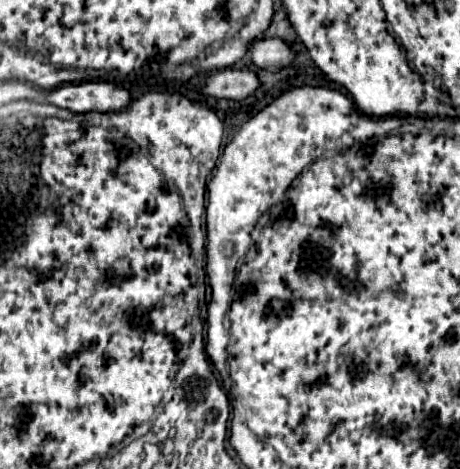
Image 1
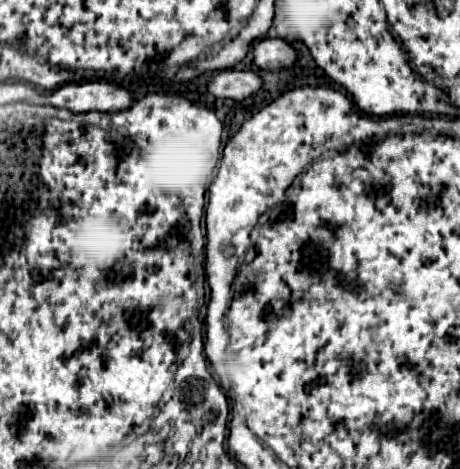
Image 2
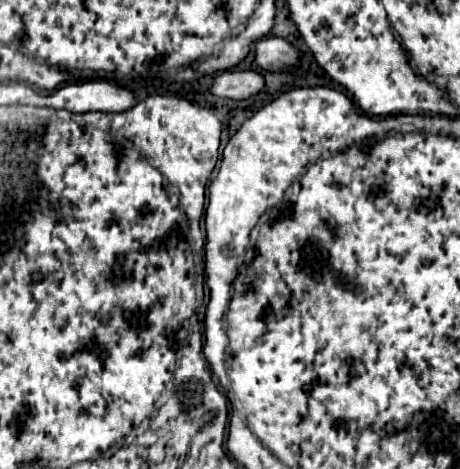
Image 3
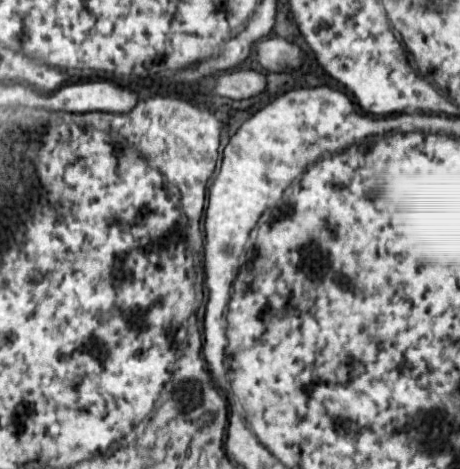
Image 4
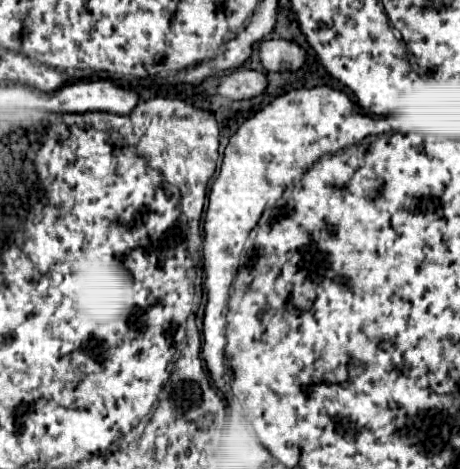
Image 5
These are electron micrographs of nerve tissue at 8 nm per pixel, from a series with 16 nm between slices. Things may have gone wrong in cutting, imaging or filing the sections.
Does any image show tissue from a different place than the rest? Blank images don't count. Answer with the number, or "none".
none

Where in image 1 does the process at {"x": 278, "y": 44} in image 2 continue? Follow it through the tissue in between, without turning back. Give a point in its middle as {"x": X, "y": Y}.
{"x": 274, "y": 55}

